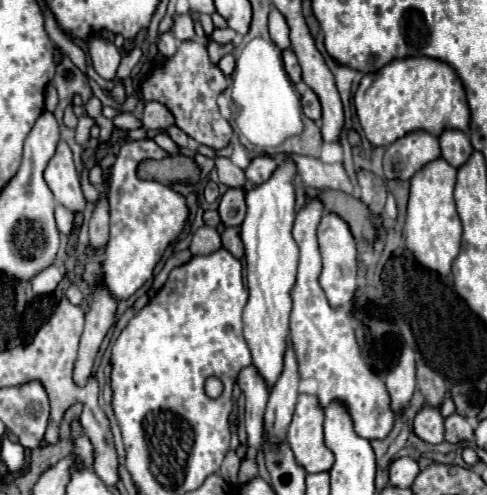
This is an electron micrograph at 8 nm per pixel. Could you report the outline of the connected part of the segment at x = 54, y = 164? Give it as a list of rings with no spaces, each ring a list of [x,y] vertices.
[[[66,141],[58,143],[56,153],[48,161],[48,167],[44,171],[44,179],[60,205],[70,209],[72,213],[84,209],[86,201],[84,201],[80,179],[72,161],[72,151],[66,145]]]

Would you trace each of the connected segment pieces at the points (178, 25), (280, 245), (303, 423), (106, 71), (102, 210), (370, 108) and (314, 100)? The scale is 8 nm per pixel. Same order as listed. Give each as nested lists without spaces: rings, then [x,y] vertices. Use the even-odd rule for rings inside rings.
[[[182,13],[182,15],[176,15],[174,17],[174,25],[172,25],[172,31],[176,35],[178,41],[188,41],[194,37],[194,27],[192,27],[192,17],[190,13]]]
[[[216,157],[216,169],[220,175],[220,183],[246,189],[244,193],[248,213],[244,223],[240,225],[240,237],[246,249],[246,285],[250,293],[244,307],[244,337],[252,353],[252,363],[256,365],[256,369],[260,369],[260,375],[272,387],[276,383],[276,377],[280,377],[284,365],[288,317],[292,311],[290,291],[296,281],[298,267],[298,245],[292,237],[292,223],[296,215],[296,163],[292,159],[284,159],[272,173],[272,177],[258,187],[244,185],[244,171],[226,157]]]
[[[300,395],[292,423],[288,427],[288,443],[296,461],[308,473],[322,473],[334,465],[334,453],[324,443],[324,409],[314,395]]]
[[[90,33],[90,37],[86,39],[86,45],[88,45],[88,55],[98,75],[102,75],[104,79],[114,79],[116,69],[122,59],[120,49],[112,41],[104,39],[100,33]]]
[[[100,193],[98,203],[94,205],[94,213],[90,219],[90,245],[100,249],[108,241],[108,199]]]
[[[404,57],[394,59],[374,73],[362,77],[362,85],[354,95],[358,119],[372,145],[390,145],[410,131],[424,129],[440,135],[444,129],[470,129],[470,107],[466,91],[456,71],[440,59],[432,57]]]
[[[306,89],[306,93],[302,95],[302,109],[304,109],[304,115],[314,119],[314,121],[318,121],[322,117],[318,95],[312,89]]]

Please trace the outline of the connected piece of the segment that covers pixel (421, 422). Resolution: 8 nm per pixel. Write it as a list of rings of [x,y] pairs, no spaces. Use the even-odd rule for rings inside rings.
[[[422,405],[422,409],[414,417],[414,433],[426,443],[442,443],[444,417],[440,415],[440,407]]]

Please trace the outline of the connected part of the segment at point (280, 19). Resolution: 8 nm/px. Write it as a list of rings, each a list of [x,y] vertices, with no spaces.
[[[272,9],[272,13],[270,13],[270,37],[274,39],[274,43],[280,49],[288,49],[290,47],[288,33],[290,33],[290,29],[288,29],[286,17],[278,9]]]

